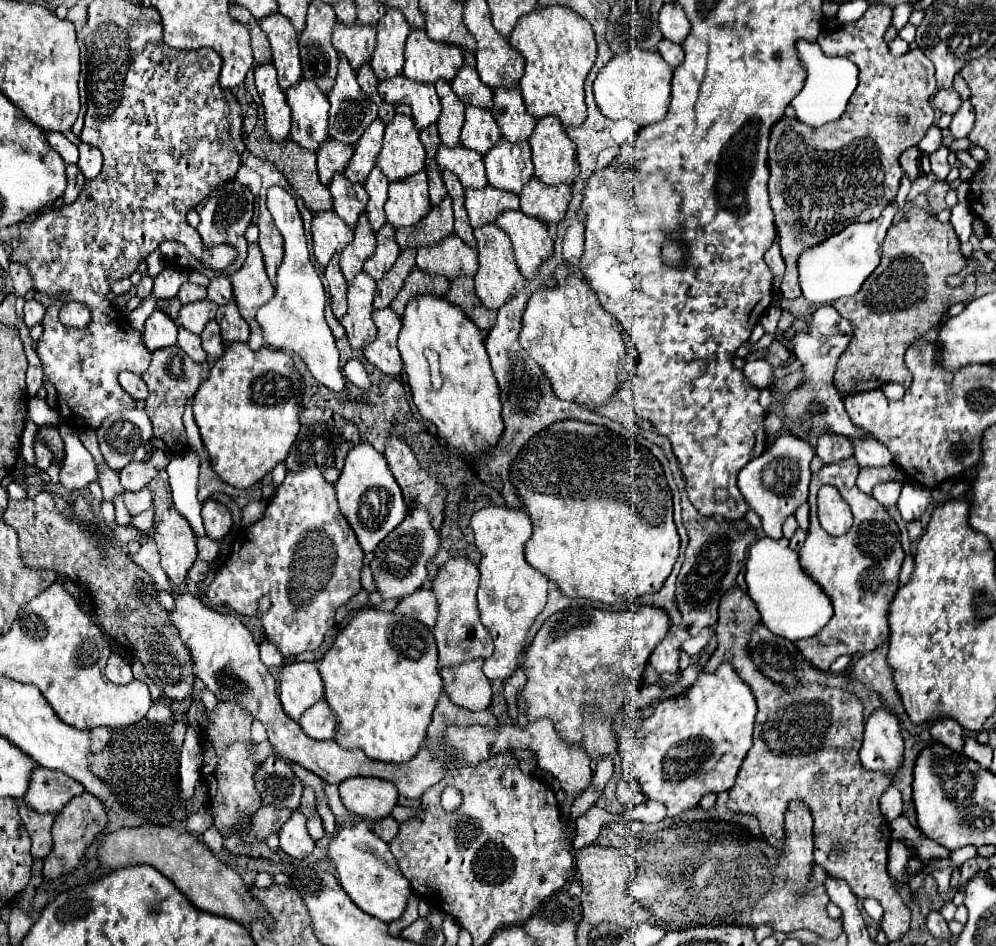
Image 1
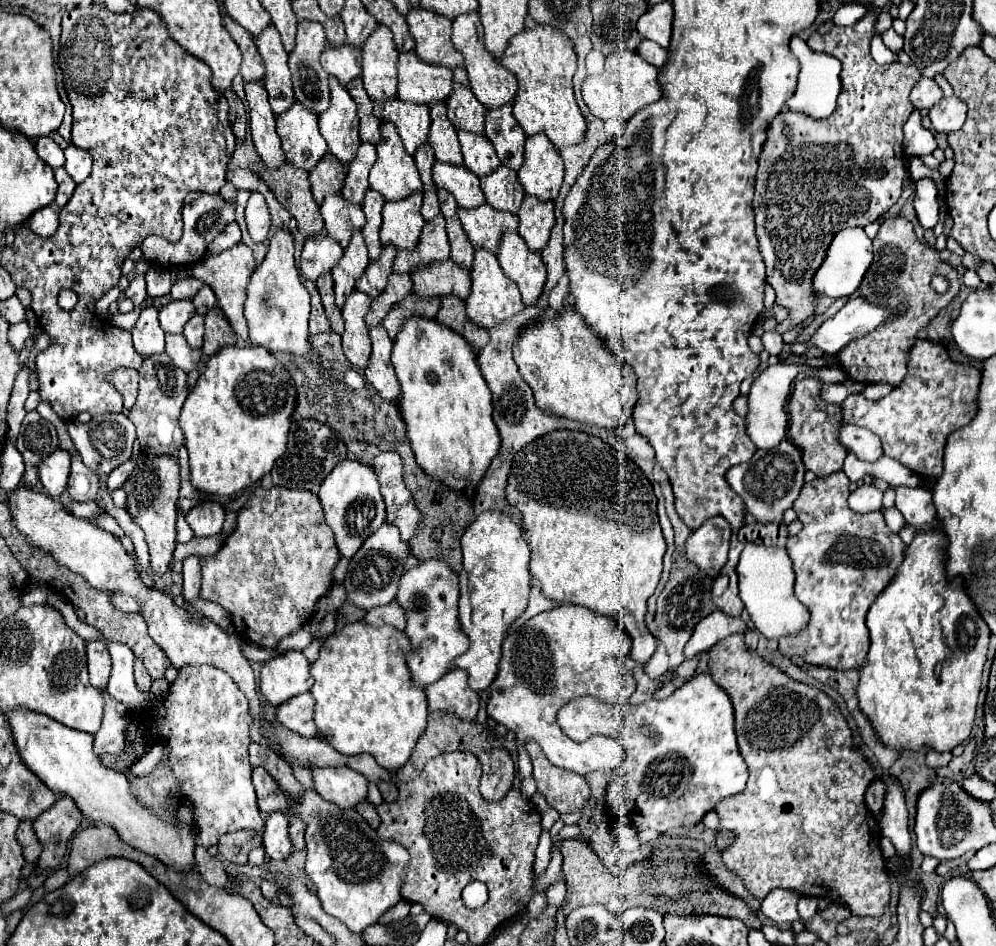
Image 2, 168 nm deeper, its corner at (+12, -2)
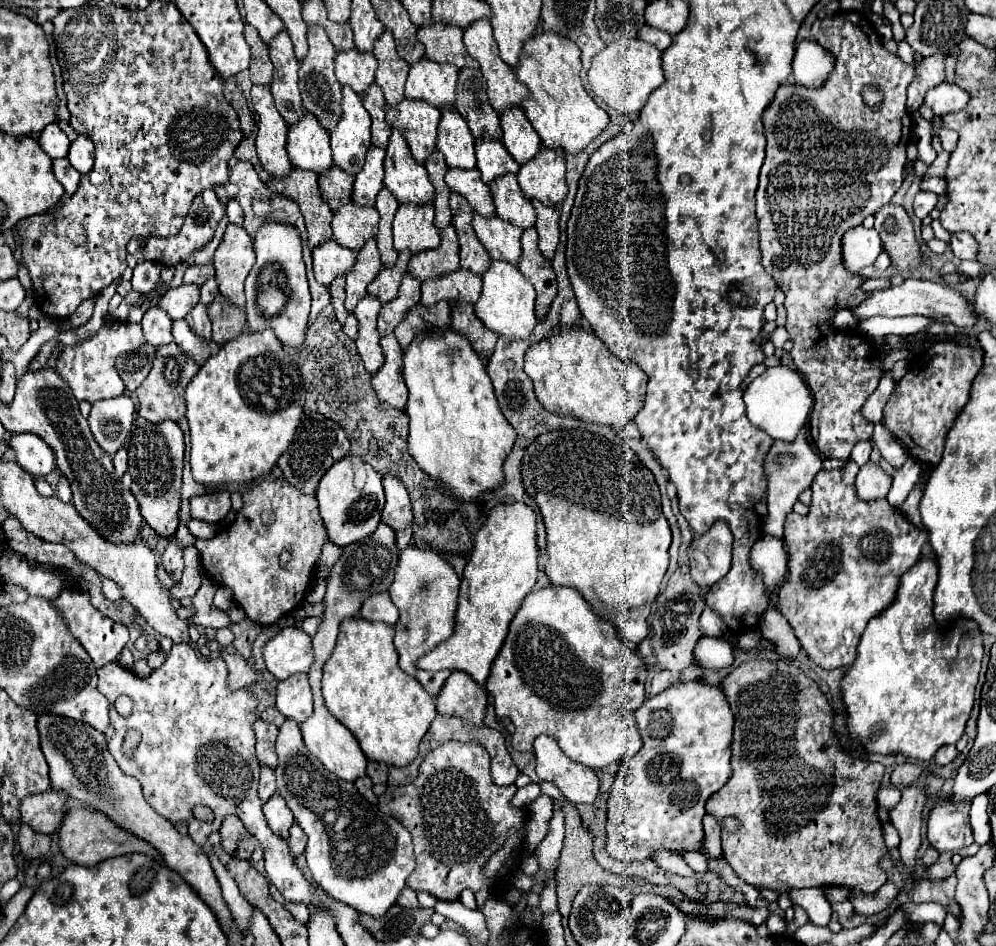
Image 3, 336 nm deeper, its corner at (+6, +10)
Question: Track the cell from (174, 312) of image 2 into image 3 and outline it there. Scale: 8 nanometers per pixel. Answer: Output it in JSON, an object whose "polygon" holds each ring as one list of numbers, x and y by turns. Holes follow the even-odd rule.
{"polygon":[[179,285,177,289,169,289,161,301,157,303,161,309,167,311,167,315,177,321,185,319,185,315,199,303,199,287,197,285]]}

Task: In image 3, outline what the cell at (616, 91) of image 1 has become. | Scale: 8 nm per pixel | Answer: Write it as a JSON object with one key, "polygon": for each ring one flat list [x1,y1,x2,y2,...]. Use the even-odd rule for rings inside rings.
{"polygon":[[621,37,607,45,599,55,595,55,589,69,589,83,595,95,599,95,609,107,619,111,621,115,631,117,641,111,651,91,655,91,663,81,661,51,657,47,651,47,651,43,643,43,637,37]]}

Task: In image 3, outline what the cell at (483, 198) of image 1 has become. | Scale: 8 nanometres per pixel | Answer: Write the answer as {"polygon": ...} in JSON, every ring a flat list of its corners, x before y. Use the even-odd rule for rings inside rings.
{"polygon":[[475,213,473,217,473,229,491,255,491,259,507,259,507,263,517,265,521,259,521,245,519,237,523,233,521,227,515,227,497,215,491,219,483,219]]}

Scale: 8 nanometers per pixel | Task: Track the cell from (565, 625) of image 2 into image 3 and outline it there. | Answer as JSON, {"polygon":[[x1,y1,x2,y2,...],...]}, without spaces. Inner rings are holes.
{"polygon":[[547,587,547,589,539,589,539,591,533,591,525,597,521,609,517,611,515,619,511,621,511,627,509,627,509,639,505,639,499,655,495,657,493,665,491,665,491,675,485,683,487,691,493,695,493,707,497,711,499,717,507,717,513,721,515,725,515,733,511,737,511,745,513,749,517,751,531,751,533,749,533,741,535,737,539,735,551,735,559,741,559,747,563,747,563,751,573,759,573,761,579,761,591,769,601,769,609,763,615,763,615,761,623,761,623,759,629,759,633,757,639,749,641,749,641,735,639,735,639,729,637,729,637,721,633,717,633,713,643,705,645,701,645,691,643,691,643,683,645,683,645,677,647,677,647,667,645,667,645,661,639,659,633,651,629,651,623,641,619,639,619,633,615,631,615,627,611,627,605,619,599,619,595,615,595,611,591,609,591,605,571,587]]}

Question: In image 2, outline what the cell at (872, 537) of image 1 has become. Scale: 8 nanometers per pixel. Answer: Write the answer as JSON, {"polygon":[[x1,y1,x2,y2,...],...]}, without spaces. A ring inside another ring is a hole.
{"polygon":[[843,471,827,477,817,477,803,485,799,499,793,503,797,519,803,523,799,535,789,537,787,553,793,561,795,571,795,597,811,611,811,623,801,635,779,639,779,651,785,657,801,657,805,663,831,667,831,669,853,669,865,665,869,653,869,631,865,627,865,615,875,597,893,579,897,567,903,561,905,545,897,533,891,533,883,513,855,513,847,505,849,479]]}

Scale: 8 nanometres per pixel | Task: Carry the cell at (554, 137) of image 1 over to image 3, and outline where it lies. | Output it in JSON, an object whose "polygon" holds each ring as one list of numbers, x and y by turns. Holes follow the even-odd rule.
{"polygon":[[543,149,531,163,525,163,517,173,517,183,525,199,541,201,547,207,557,207,567,195,565,155,559,149]]}

